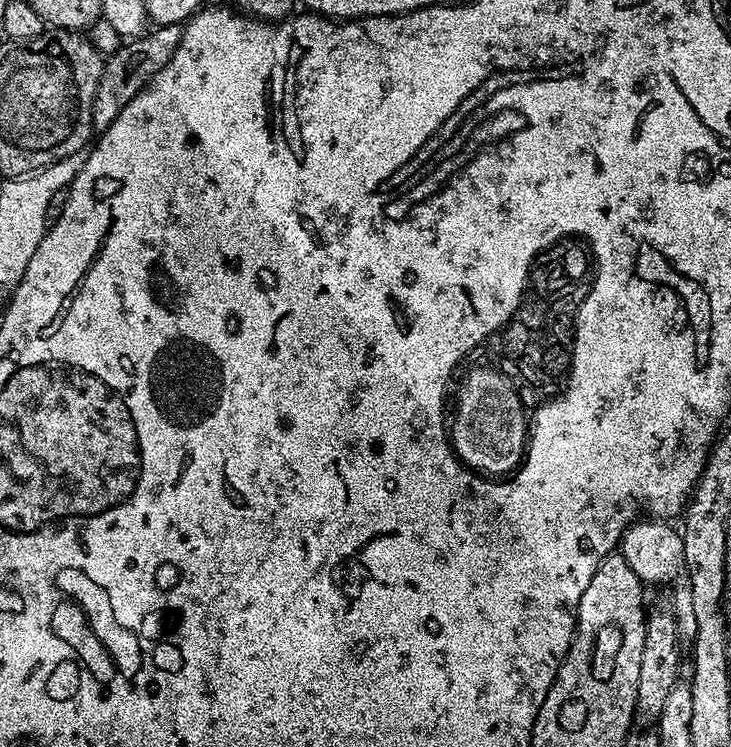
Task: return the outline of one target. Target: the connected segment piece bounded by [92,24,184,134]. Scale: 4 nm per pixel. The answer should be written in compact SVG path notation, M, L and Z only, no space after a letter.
M161 24L145 32L142 36L121 43L120 49L105 59L102 78L98 82L98 90L94 94L94 106L92 107L93 133L105 132L114 122L114 118L118 118L118 114L122 114L126 105L147 84L151 84L158 74L158 70L162 70L162 66L166 66L166 62L170 62L174 50L182 42L183 33L183 27L179 24Z

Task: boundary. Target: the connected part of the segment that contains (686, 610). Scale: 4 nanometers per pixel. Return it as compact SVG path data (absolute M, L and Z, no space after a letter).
M637 518L629 524L626 531L620 535L618 545L619 555L626 558L630 570L638 574L645 585L673 584L676 593L670 596L672 607L676 609L676 621L680 631L680 639L690 642L696 634L694 622L694 601L690 598L690 582L688 571L684 565L684 537L679 531L671 528L671 523L660 518Z

